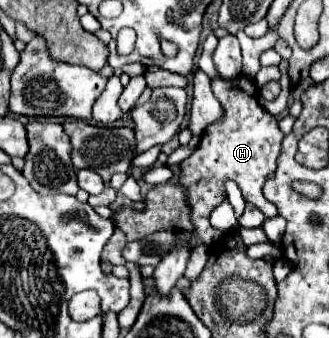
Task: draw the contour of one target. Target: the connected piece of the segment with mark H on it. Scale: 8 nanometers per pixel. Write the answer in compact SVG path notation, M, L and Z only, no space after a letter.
M237 76L233 80L211 78L211 88L213 88L215 98L225 108L225 118L217 124L211 124L205 130L205 134L203 134L201 142L197 144L197 148L193 150L193 154L181 162L181 174L179 174L179 182L177 182L179 186L183 186L187 190L187 204L191 206L189 220L193 224L193 230L191 230L193 236L187 242L195 242L195 246L199 246L199 244L211 246L223 236L221 230L211 228L209 216L211 216L213 208L223 202L227 180L233 180L239 186L247 204L257 206L267 216L277 214L275 206L263 196L261 188L265 184L267 174L275 172L275 168L277 168L275 160L279 156L281 140L285 136L277 126L277 118L271 116L259 104L255 80L251 80L247 76Z

